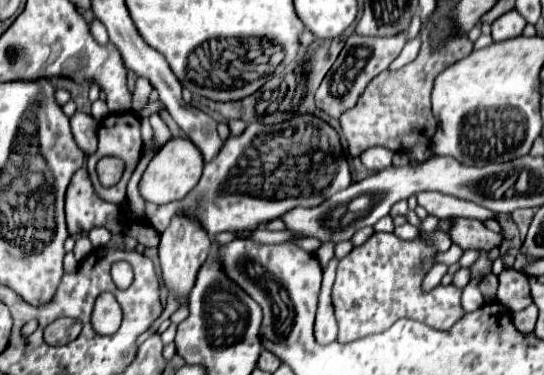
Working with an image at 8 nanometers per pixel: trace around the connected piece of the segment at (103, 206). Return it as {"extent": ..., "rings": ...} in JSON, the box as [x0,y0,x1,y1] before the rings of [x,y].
{"extent":[65,170,125,234],"rings":[[[77,170],[71,178],[65,196],[65,214],[69,234],[89,232],[95,226],[107,226],[113,234],[119,234],[125,226],[121,224],[119,208],[111,202],[95,198],[87,170]]]}

